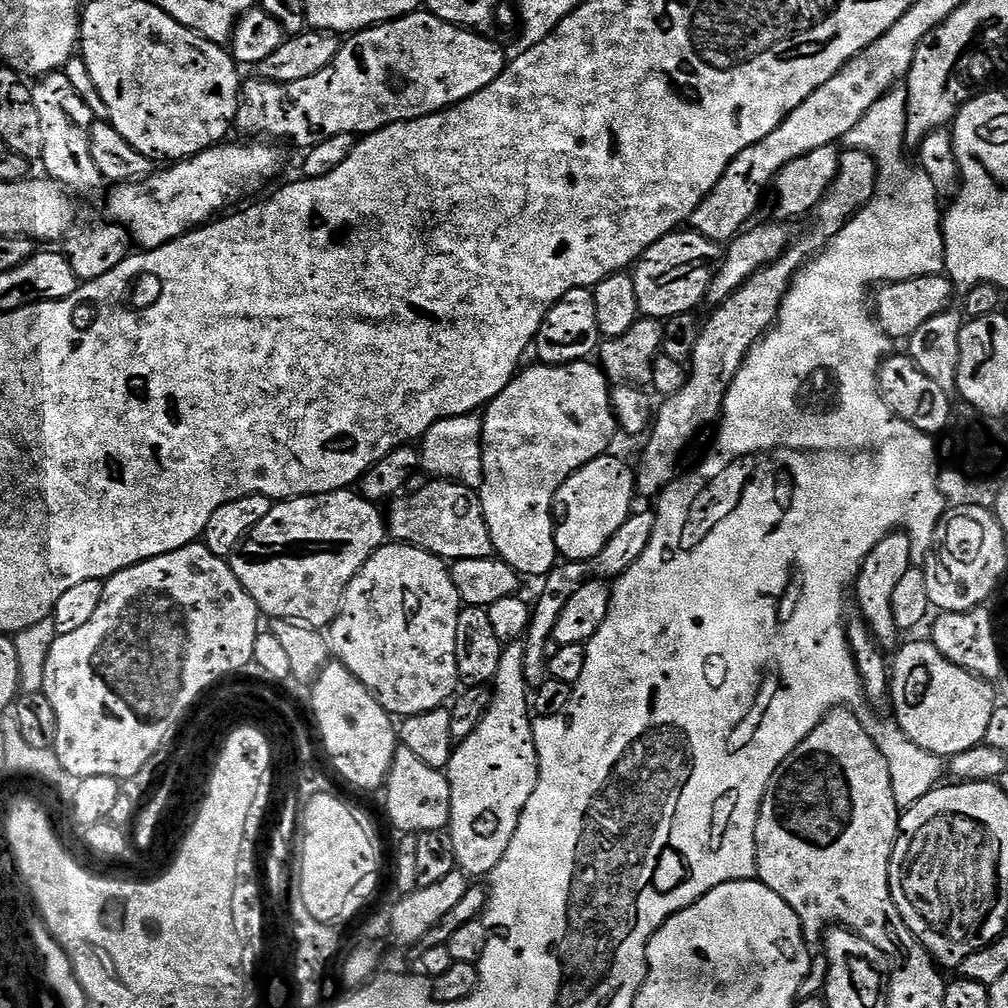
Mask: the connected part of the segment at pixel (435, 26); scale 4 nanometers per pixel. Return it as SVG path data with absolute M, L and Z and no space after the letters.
M421 10L412 12L408 16L400 16L397 20L391 20L385 24L376 24L373 28L363 28L360 32L351 33L341 43L338 54L334 58L334 62L330 62L330 66L326 66L326 70L318 70L318 74L314 74L310 78L301 78L299 82L290 82L289 84L275 84L269 80L253 78L252 81L245 83L242 88L242 99L240 109L236 112L235 131L241 132L241 137L252 138L257 132L257 137L271 138L273 141L289 140L292 144L297 144L300 150L307 150L316 145L319 134L321 137L333 136L334 134L350 134L357 138L363 138L370 132L377 132L391 124L398 122L406 122L414 118L422 118L429 116L435 112L442 112L446 108L453 108L458 102L462 102L466 98L470 98L474 94L478 94L478 90L482 90L486 86L490 86L490 82L494 82L494 78L498 78L504 73L504 65L506 63L506 55L500 49L501 45L495 40L487 40L481 36L479 32L474 32L466 28L460 28L457 24L446 22L442 18L438 18L432 12Z

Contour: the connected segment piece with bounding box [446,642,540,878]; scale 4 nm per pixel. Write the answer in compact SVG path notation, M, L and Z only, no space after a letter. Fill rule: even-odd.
M517 642L505 647L502 662L498 662L498 674L494 687L491 689L488 709L470 736L455 745L446 769L452 799L452 813L447 831L454 842L454 854L459 871L469 878L487 877L496 869L498 862L502 862L502 858L514 838L514 830L518 830L522 810L526 806L526 802L530 802L530 794L534 794L534 790L538 786L540 755L534 742L532 722L524 646L523 643Z

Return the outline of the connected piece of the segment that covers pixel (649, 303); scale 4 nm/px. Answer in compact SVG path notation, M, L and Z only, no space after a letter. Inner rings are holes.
M677 230L654 242L654 246L641 254L630 272L641 317L666 322L687 312L695 313L696 307L705 303L721 259L722 248L717 241L691 230Z

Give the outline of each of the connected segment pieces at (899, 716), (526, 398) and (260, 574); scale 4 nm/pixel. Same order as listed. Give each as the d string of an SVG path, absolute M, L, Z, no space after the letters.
M927 639L903 644L895 649L896 661L892 660L890 664L890 708L896 711L894 720L900 731L908 735L910 742L922 746L922 750L941 758L957 756L984 743L986 726L990 726L990 714L994 714L998 707L997 689L973 672L962 670L962 666L954 666L954 662L946 659Z
M579 360L573 364L533 364L533 368L517 371L506 390L495 396L483 413L484 478L478 495L495 555L521 577L543 578L558 563L556 529L552 518L556 491L566 478L570 478L570 474L611 449L608 447L618 436L618 425L612 412L610 381L601 372L599 363Z
M352 490L323 492L317 496L293 496L290 500L273 503L270 514L266 514L266 518L262 518L262 522L258 522L258 526L254 526L254 530L250 530L246 539L238 542L238 546L226 559L237 576L238 582L242 584L265 617L268 615L268 618L272 620L290 620L324 630L331 625L332 619L338 614L346 586L350 586L350 582L358 574L358 570L362 570L362 566L366 566L369 558L380 549L381 544L385 543L386 520L380 511L381 509L377 505L370 503L369 500L365 500L363 496Z

